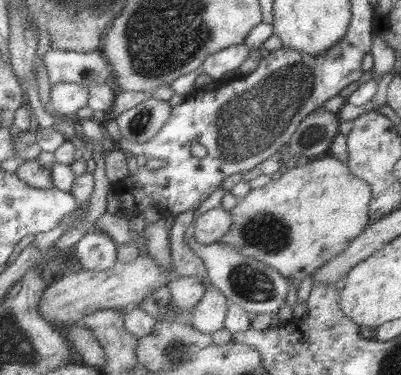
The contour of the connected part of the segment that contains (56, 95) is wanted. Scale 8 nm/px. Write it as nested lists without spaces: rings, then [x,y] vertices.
[[[60,83],[51,88],[49,108],[55,110],[61,116],[76,114],[89,107],[91,92],[89,87],[76,83]]]

